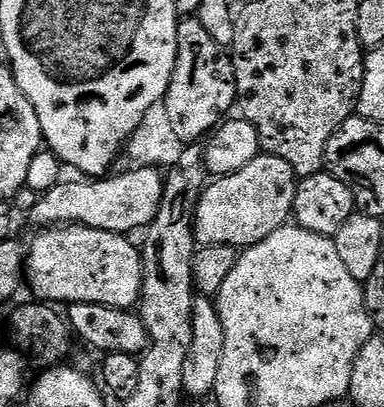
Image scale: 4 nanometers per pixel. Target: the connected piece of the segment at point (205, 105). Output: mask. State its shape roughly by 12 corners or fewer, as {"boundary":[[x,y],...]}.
{"boundary":[[180,22],[163,102],[182,143],[207,139],[237,105],[229,51]]}

